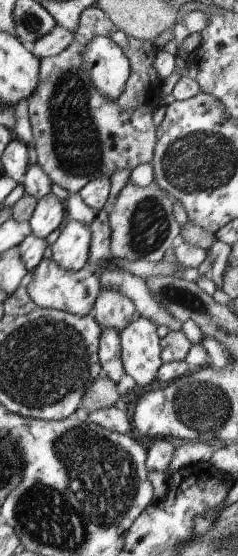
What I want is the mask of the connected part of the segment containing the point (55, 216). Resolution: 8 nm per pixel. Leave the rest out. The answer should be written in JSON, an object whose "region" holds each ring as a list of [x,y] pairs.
{"region":[[[52,192],[46,194],[36,202],[28,221],[31,233],[39,238],[48,237],[54,229],[62,227],[64,212],[63,201]]]}

